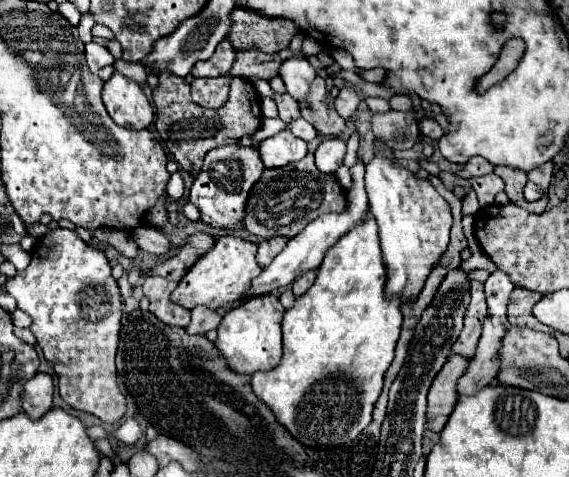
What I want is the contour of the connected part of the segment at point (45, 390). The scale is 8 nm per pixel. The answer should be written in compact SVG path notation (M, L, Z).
M37 373L35 379L25 383L25 391L21 395L23 413L31 419L41 419L51 407L53 399L53 377L47 373Z

